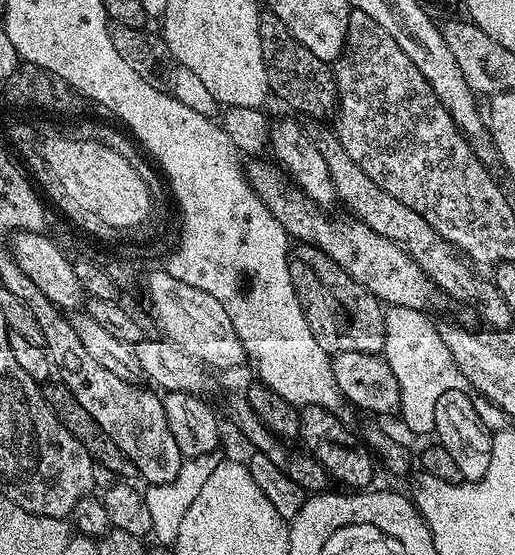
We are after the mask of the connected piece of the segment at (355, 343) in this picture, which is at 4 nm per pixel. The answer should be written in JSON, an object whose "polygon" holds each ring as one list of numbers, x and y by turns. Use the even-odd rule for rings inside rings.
{"polygon":[[296,244,289,249,290,280,298,296,298,304,314,332,321,348,329,354,366,352,380,354,384,349,384,311,380,299,375,298,354,276,350,276,326,252,317,246]]}

